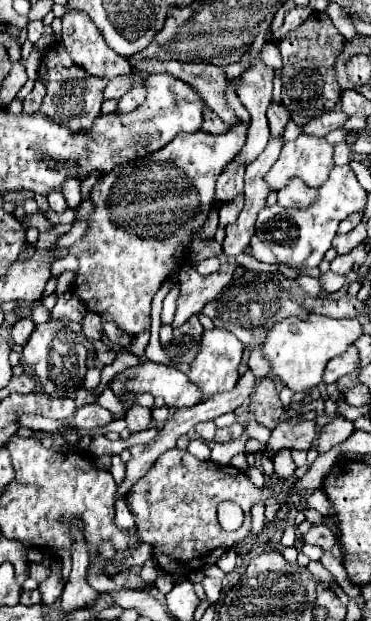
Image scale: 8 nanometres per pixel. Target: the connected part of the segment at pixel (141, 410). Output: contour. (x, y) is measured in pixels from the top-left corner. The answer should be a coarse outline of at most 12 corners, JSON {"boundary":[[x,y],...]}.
{"boundary":[[131,407],[125,415],[131,435],[149,429],[151,409]]}

